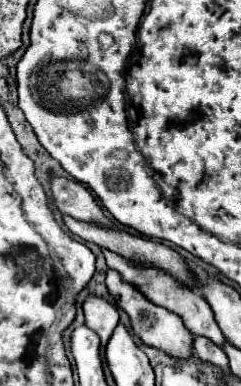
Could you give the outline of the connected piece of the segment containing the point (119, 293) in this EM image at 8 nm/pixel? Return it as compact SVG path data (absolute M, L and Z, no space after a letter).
M107 272L107 290L109 294L115 298L117 306L123 308L131 320L131 328L133 332L141 338L143 344L153 346L157 350L163 350L165 354L173 356L173 358L191 358L193 356L193 336L191 332L185 328L183 320L179 320L179 316L175 316L173 312L167 312L165 308L159 308L157 304L151 304L149 300L143 300L143 296L139 296L139 292L135 292L135 288L131 288L131 284L123 284L123 280L119 280L119 276L115 276L115 272Z

